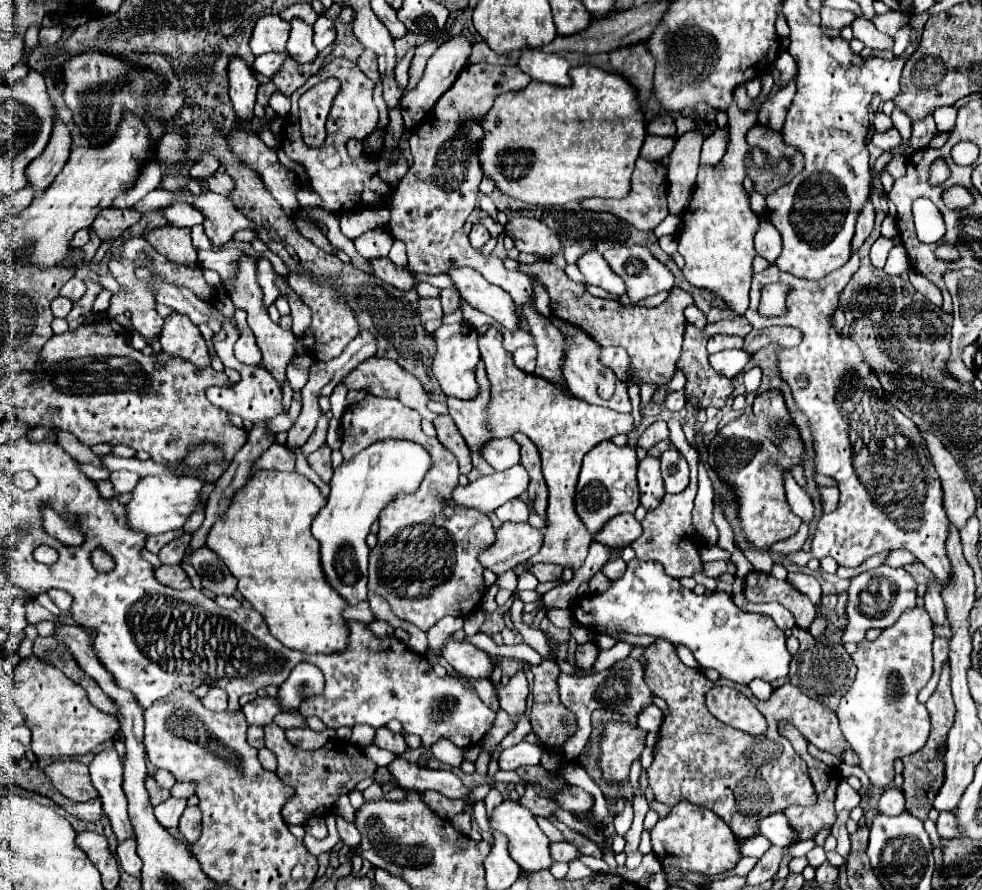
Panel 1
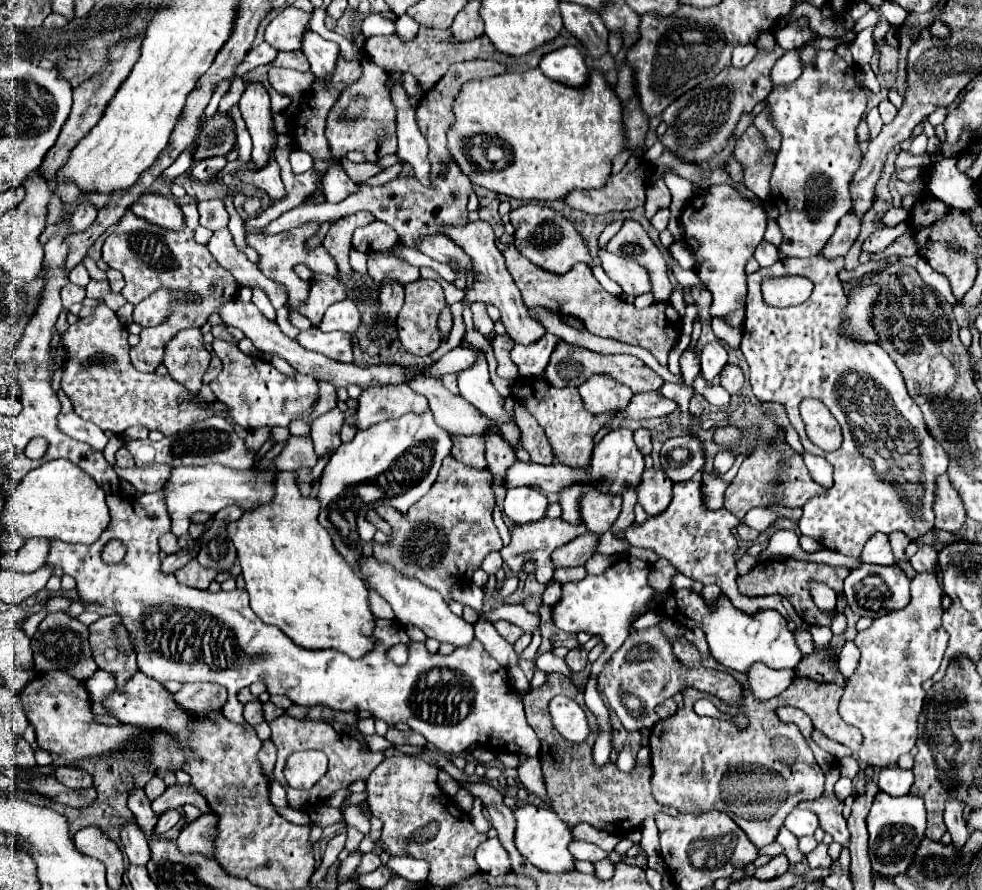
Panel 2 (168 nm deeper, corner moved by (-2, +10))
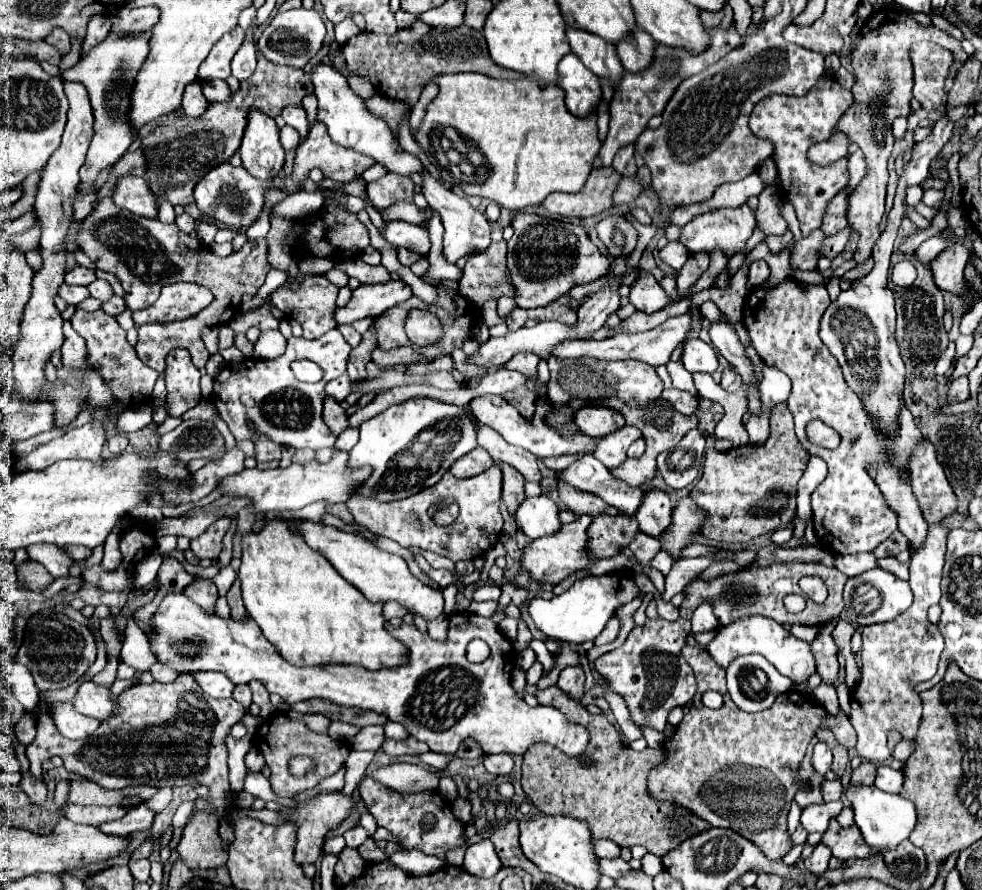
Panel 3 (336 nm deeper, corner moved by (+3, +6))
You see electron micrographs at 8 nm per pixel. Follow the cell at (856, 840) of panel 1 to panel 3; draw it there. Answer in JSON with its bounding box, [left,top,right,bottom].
[851,762,875,784]

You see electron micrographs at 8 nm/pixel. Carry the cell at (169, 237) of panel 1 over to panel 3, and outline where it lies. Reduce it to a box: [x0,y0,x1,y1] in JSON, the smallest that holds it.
[111,176,157,218]

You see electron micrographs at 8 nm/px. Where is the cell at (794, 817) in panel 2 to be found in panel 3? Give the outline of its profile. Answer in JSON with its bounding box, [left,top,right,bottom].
[801,802,843,834]

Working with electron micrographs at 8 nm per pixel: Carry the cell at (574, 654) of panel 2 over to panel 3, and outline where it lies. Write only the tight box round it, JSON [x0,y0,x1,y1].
[557,666,585,700]

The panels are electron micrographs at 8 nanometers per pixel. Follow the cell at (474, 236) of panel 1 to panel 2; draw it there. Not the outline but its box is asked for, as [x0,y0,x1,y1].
[446,220,546,344]

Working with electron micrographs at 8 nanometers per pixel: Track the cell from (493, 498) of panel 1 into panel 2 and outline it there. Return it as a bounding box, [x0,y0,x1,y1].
[502,460,592,492]

